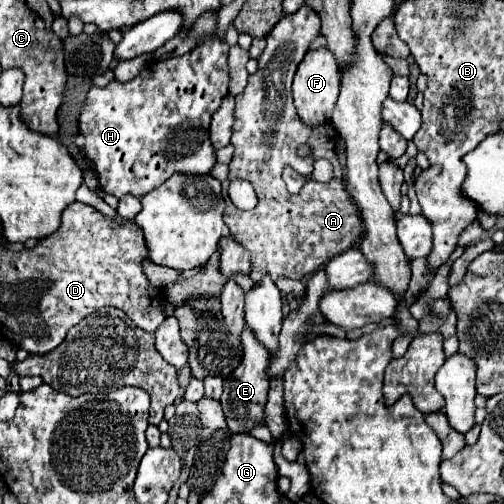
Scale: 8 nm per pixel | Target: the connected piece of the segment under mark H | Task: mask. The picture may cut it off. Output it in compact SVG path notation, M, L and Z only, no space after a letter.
M206 37L202 43L198 43L190 53L180 55L180 57L170 57L170 59L162 59L162 61L152 61L150 63L150 79L144 79L144 75L136 75L132 81L120 83L120 81L110 81L106 87L90 87L86 103L80 111L80 133L86 137L86 145L84 145L84 157L92 163L92 167L96 169L98 181L100 181L100 189L106 193L114 193L118 199L122 199L126 193L132 193L136 197L156 189L158 185L162 185L172 173L180 171L180 173L194 173L194 175L204 175L210 173L210 169L216 163L216 153L208 141L208 125L210 125L210 117L212 113L220 107L222 97L228 93L228 81L230 81L230 73L228 73L228 43L216 37Z

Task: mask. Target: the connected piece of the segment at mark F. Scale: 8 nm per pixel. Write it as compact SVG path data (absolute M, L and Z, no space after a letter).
M326 47L310 49L298 65L292 89L294 89L294 105L298 109L300 119L304 119L306 125L318 125L330 121L340 91L340 67L336 57L332 57L332 53L328 53Z

